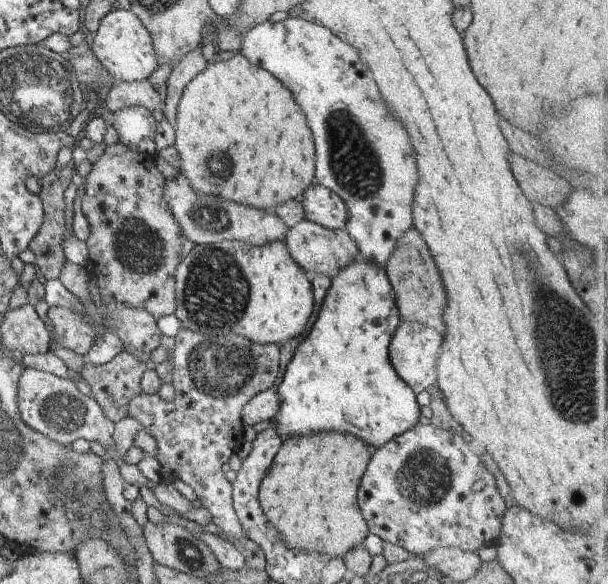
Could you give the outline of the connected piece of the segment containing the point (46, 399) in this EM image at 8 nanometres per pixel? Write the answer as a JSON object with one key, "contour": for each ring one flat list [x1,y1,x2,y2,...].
{"contour":[[24,368,18,381,17,405,26,426,63,445,70,446,74,440,85,438,90,442,98,440,106,449,115,446,115,422,104,414,102,407,91,396,82,394,71,379]]}

